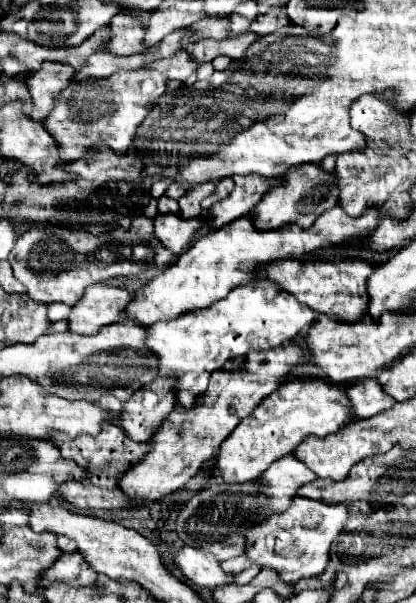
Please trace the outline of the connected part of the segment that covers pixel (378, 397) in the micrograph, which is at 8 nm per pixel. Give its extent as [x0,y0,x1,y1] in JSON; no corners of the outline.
[345,379,395,419]

